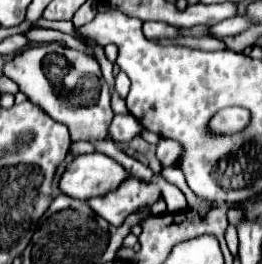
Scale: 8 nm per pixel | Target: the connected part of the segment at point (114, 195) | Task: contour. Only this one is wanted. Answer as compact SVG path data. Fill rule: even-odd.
M136 177L124 179L116 191L108 191L108 195L92 197L86 203L96 211L100 217L104 217L114 227L120 227L124 219L134 213L142 205L152 205L160 197L160 189L154 183L142 183Z

